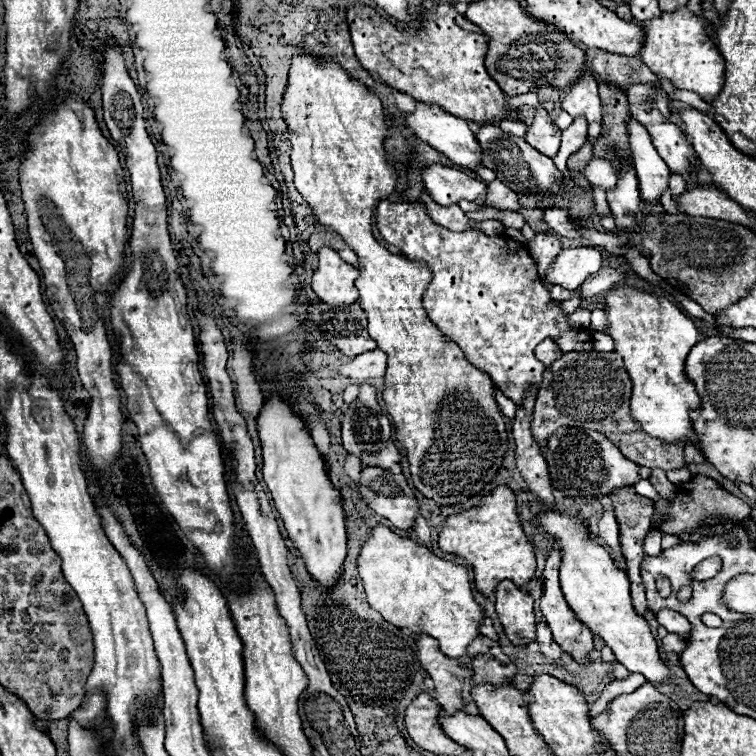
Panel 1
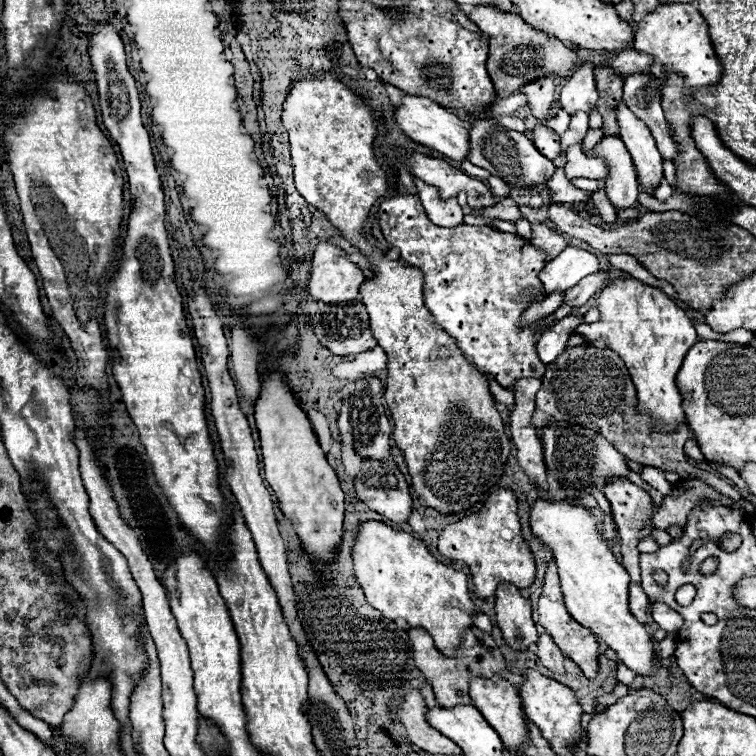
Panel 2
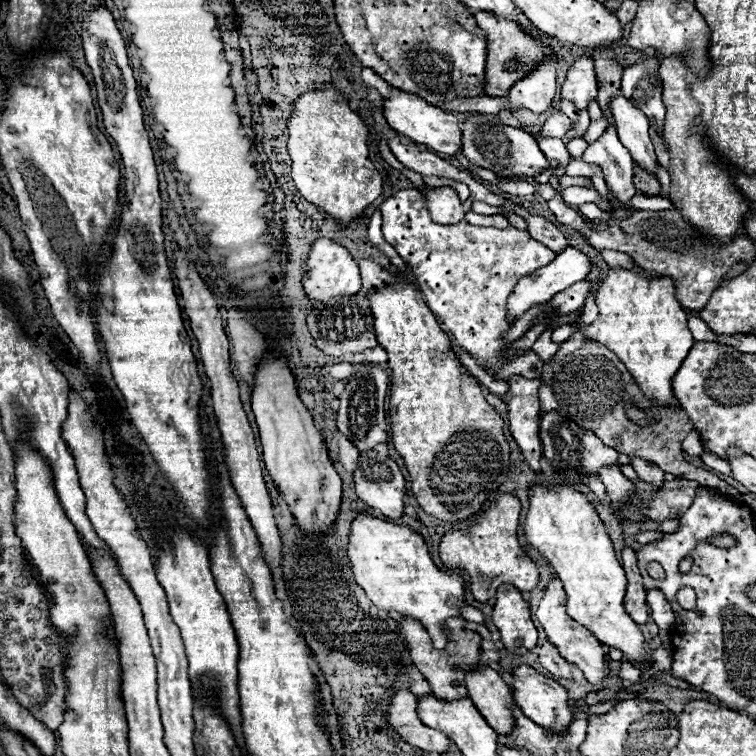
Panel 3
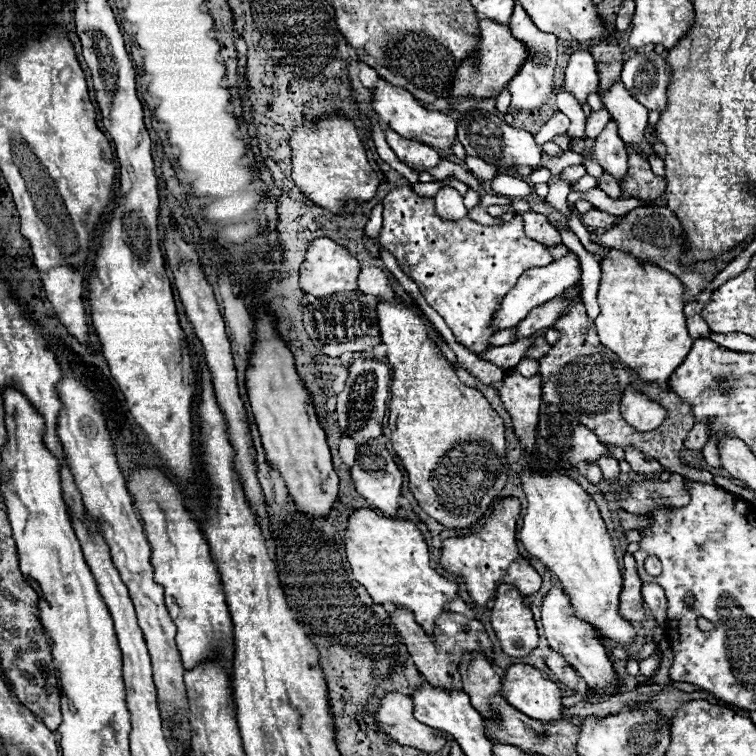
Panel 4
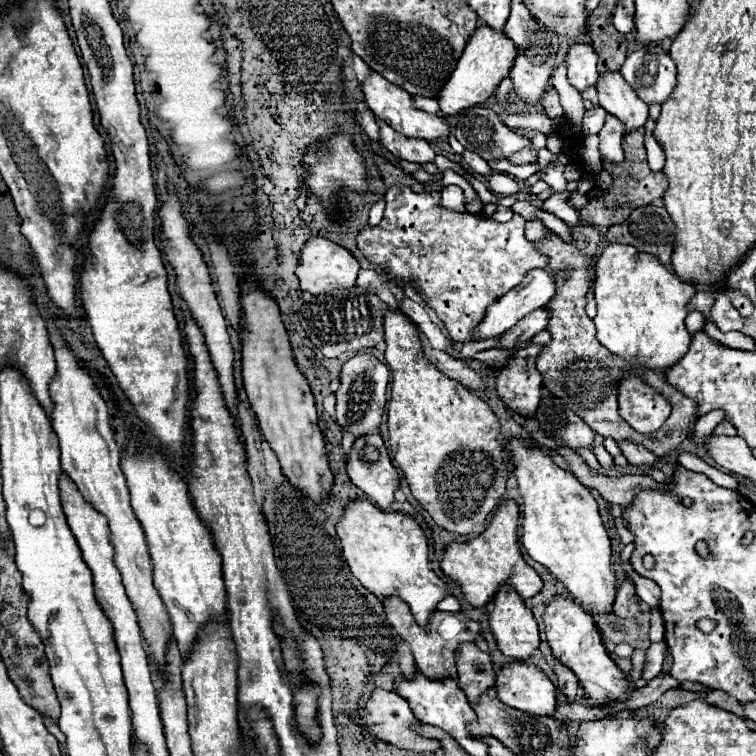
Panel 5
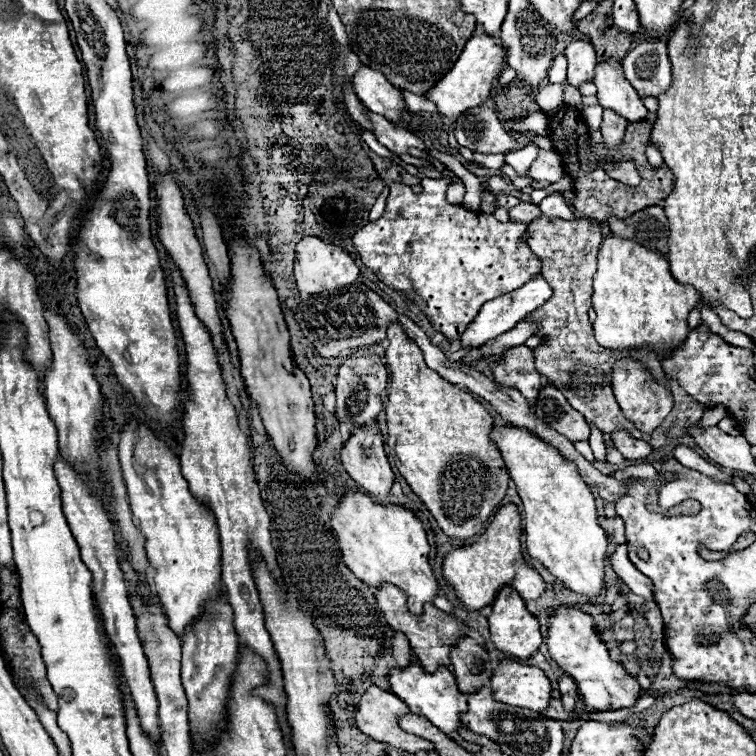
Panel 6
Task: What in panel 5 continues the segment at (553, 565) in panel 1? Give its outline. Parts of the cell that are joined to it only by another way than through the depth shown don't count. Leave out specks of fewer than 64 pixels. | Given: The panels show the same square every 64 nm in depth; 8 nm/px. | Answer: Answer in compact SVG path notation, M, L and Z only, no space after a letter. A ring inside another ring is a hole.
M554 596L548 602L542 618L554 658L558 658L564 666L568 666L578 676L590 706L604 706L616 700L624 700L634 690L630 680L622 674L622 670L614 664L614 660L610 660L592 616L582 612L582 608L574 600Z

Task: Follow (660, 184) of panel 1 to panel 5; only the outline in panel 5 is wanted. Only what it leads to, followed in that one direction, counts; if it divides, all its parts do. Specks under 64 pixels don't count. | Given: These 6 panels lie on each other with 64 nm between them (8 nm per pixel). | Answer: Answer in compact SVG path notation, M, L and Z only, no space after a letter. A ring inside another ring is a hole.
M606 72L598 78L598 98L606 112L622 120L624 134L642 128L648 120L648 106L638 100L636 92L618 72Z

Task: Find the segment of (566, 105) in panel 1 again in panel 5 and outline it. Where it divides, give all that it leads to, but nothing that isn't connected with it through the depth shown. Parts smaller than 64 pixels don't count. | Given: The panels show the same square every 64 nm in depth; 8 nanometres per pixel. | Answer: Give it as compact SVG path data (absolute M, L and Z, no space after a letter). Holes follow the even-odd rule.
M576 44L570 48L566 56L566 66L568 66L568 82L574 86L580 94L588 86L596 86L598 82L598 70L596 70L598 56L588 44Z

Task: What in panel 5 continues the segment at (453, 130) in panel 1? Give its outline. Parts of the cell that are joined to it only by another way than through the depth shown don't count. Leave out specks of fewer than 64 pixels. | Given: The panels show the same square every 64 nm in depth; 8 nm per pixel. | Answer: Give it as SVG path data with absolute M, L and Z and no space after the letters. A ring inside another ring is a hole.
M376 72L372 76L366 78L366 82L362 82L362 90L364 90L364 98L368 108L386 124L390 124L396 132L410 136L410 138L422 138L422 140L448 140L448 136L452 134L452 126L444 116L436 116L436 114L428 114L424 110L418 110L412 102L412 96L404 90L404 88L394 88L394 84L390 84L388 80L384 80L382 76L378 76Z

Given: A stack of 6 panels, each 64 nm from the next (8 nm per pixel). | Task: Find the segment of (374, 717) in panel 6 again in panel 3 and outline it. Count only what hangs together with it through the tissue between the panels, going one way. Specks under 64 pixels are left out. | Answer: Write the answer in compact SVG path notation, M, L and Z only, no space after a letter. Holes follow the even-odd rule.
M400 690L388 708L388 724L412 746L422 748L426 752L444 754L450 750L450 740L446 734L428 728L416 714L418 696L410 690Z

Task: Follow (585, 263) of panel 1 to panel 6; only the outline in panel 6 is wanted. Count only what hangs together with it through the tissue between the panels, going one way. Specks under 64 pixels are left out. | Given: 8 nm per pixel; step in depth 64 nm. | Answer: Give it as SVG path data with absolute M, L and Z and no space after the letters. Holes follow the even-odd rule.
M538 274L538 276L534 276L534 280L526 282L522 288L518 288L518 290L514 290L514 292L508 292L506 296L498 296L498 298L486 302L486 304L482 306L480 314L476 316L476 320L474 320L474 322L470 324L470 328L462 334L462 338L460 338L462 346L464 346L464 348L468 348L468 346L480 346L480 344L484 344L484 342L496 338L498 334L508 332L508 330L514 328L522 318L526 318L530 312L534 312L536 308L540 308L546 300L550 300L550 296L552 296L552 288L550 288L548 282L542 278L542 274Z

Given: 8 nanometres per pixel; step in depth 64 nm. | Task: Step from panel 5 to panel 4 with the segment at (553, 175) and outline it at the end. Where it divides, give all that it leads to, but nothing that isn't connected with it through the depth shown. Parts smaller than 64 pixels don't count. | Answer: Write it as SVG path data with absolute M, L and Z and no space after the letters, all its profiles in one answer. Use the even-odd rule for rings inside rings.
M558 176L550 178L548 184L550 184L550 194L546 196L546 202L548 202L556 212L560 212L562 216L572 214L568 202L566 202L566 196L568 196L568 192L570 192L570 184L562 182Z

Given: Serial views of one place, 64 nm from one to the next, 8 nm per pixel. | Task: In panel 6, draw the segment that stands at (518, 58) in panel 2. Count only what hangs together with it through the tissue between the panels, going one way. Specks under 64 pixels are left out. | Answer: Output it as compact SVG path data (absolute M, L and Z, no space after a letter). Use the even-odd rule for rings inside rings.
M474 34L460 58L456 60L456 64L452 66L452 70L430 90L426 92L426 98L432 100L438 106L438 112L444 114L446 118L456 118L462 112L466 112L468 108L476 108L480 104L484 104L484 100L492 94L492 88L500 76L500 72L506 68L506 56L508 50L502 46L500 38L490 36L490 34Z

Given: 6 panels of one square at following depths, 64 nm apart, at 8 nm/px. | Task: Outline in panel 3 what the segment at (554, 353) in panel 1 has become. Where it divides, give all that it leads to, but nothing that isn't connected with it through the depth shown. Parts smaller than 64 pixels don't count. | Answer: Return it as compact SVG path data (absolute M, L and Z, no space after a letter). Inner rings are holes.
M554 326L548 328L544 334L538 336L538 340L534 342L532 350L542 358L542 360L550 360L554 356L554 352L560 348L560 342L554 342L552 340L552 332L554 332Z

